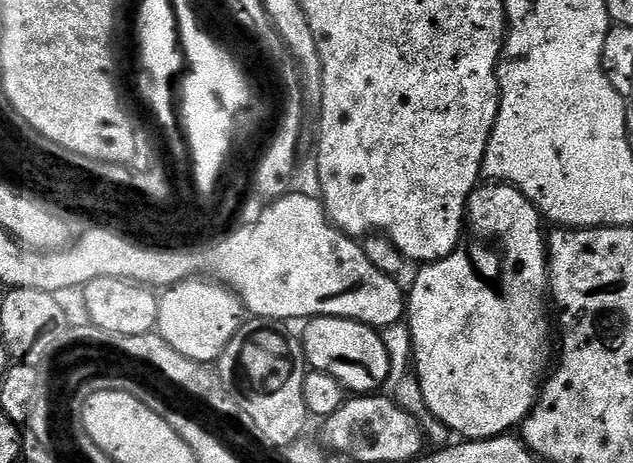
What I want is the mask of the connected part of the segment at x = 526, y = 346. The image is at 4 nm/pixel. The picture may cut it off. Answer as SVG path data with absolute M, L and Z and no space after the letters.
M501 182L479 183L466 202L466 210L468 227L465 229L458 247L443 260L423 263L419 267L422 269L419 270L414 285L408 288L408 321L410 320L410 340L414 343L414 368L418 371L416 379L423 394L426 412L449 430L466 427L490 428L486 430L514 430L534 409L534 403L537 402L538 393L544 383L542 364L546 364L550 360L552 312L548 307L550 266L548 263L548 236L545 231L542 233L544 217L539 212L538 207L520 189Z

